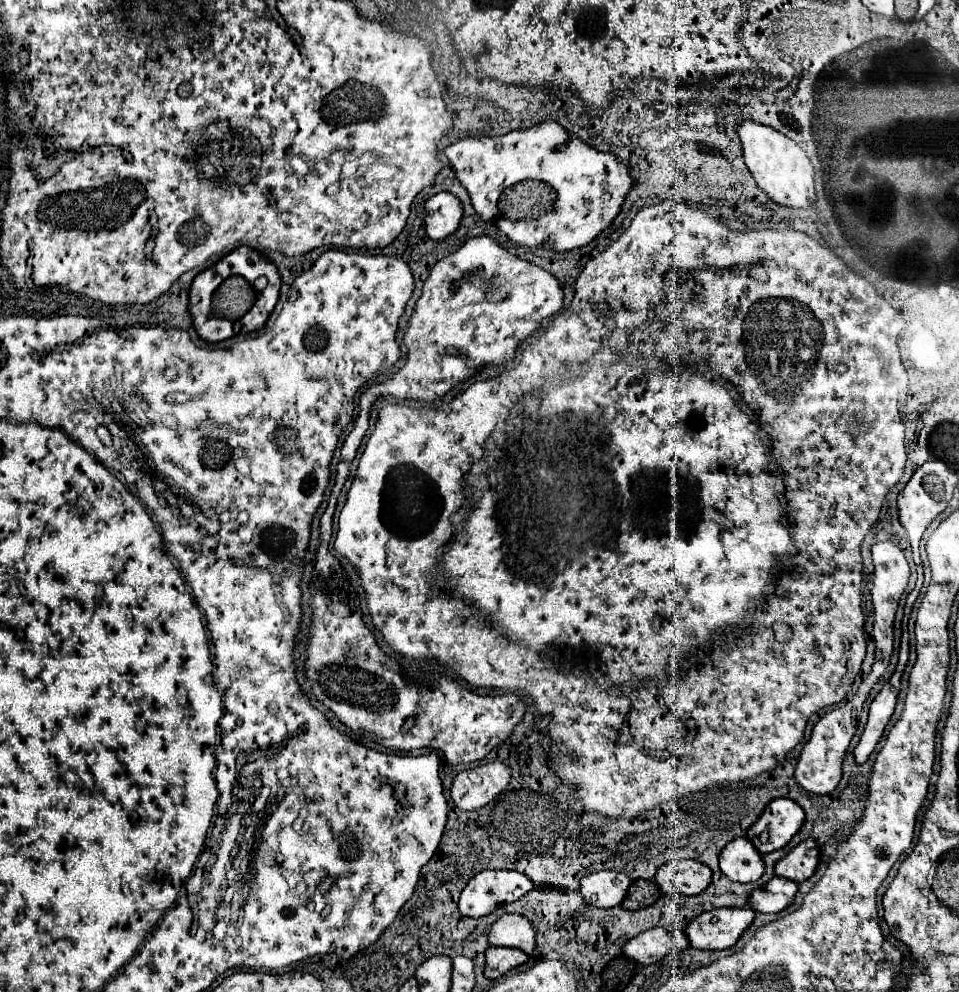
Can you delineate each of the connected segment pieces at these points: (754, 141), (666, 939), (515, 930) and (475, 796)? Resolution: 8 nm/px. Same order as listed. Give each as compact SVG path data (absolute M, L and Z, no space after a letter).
M740 121L736 125L736 133L742 141L742 157L744 163L748 167L748 171L752 173L752 177L756 179L758 187L778 205L784 207L798 207L798 209L806 209L816 201L816 193L814 193L814 169L810 159L806 157L804 149L794 143L790 137L778 133L776 129L756 123L756 121Z
M654 927L650 931L644 931L640 935L636 935L634 939L630 939L622 953L624 957L640 963L640 965L652 965L656 961L660 961L662 957L666 957L674 947L686 949L688 939L680 933L676 933L674 929L666 929L666 927Z
M506 913L496 919L494 927L490 927L488 941L490 945L500 945L500 947L516 947L528 955L534 951L534 927L532 923L516 913Z
M502 761L478 765L454 777L452 799L460 809L480 809L488 805L512 779L512 771Z

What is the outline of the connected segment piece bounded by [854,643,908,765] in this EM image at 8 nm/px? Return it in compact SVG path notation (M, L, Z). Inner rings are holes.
M902 643L896 671L892 673L892 677L888 681L890 687L888 689L882 687L882 691L876 695L876 699L870 705L866 729L864 729L862 737L860 737L858 747L854 749L854 763L856 765L862 765L870 757L870 753L874 751L874 747L878 745L878 741L880 741L880 737L884 733L884 727L888 725L888 721L890 721L890 717L894 713L896 695L898 695L898 689L900 689L900 677L902 677L902 671L904 671L906 663L908 663L908 643Z

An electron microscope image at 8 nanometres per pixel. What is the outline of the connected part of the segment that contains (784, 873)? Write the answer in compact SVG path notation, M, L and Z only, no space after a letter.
M806 839L802 843L798 843L788 855L784 855L776 865L774 865L774 873L778 877L790 879L794 883L802 883L804 879L808 879L816 865L818 865L818 847L814 839Z

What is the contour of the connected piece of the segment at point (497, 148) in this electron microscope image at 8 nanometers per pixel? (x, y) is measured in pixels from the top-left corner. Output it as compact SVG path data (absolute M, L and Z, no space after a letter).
M544 121L524 131L510 131L502 137L462 139L446 147L444 153L458 181L470 193L476 213L484 221L494 221L510 241L524 247L548 243L556 251L572 251L588 245L612 225L632 189L630 165L618 161L614 153L592 149L556 121Z

